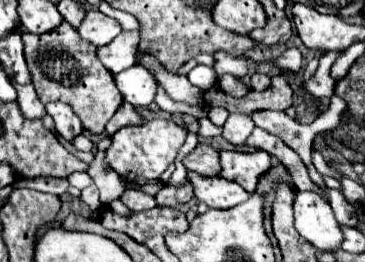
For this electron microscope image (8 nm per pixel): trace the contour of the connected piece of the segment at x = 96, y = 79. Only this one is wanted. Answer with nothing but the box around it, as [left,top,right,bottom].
[22,21,122,133]

